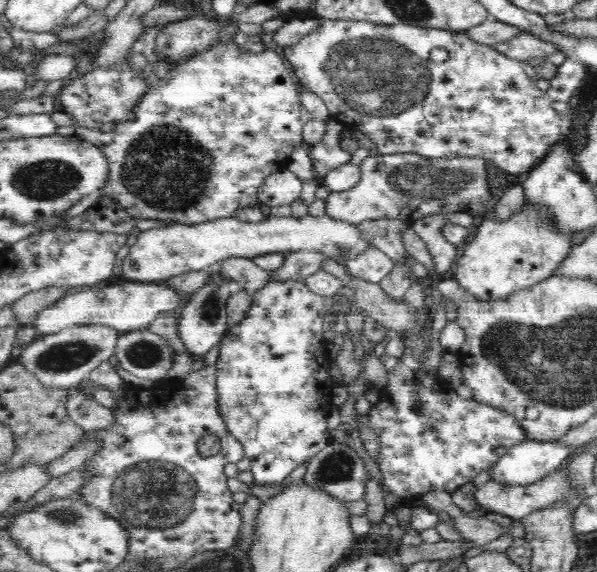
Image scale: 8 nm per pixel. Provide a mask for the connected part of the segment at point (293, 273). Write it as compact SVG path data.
M318 251L286 252L284 265L277 271L270 272L274 281L301 281L323 271L323 264L331 258Z

